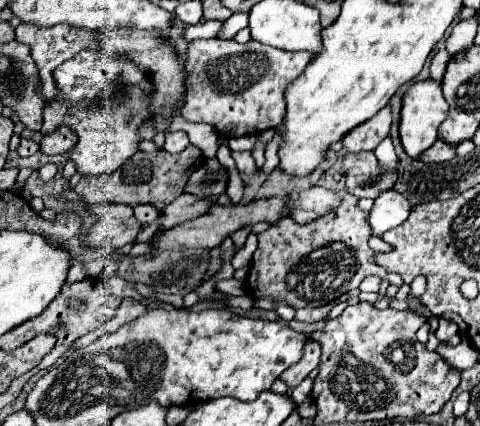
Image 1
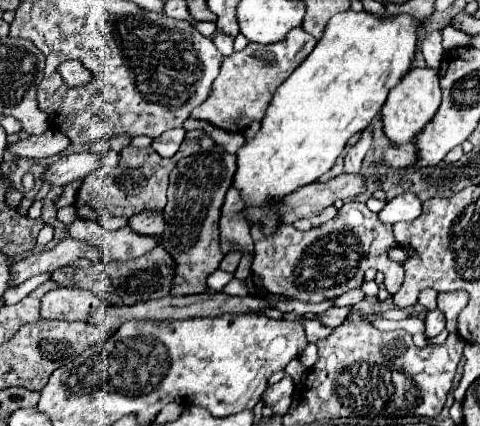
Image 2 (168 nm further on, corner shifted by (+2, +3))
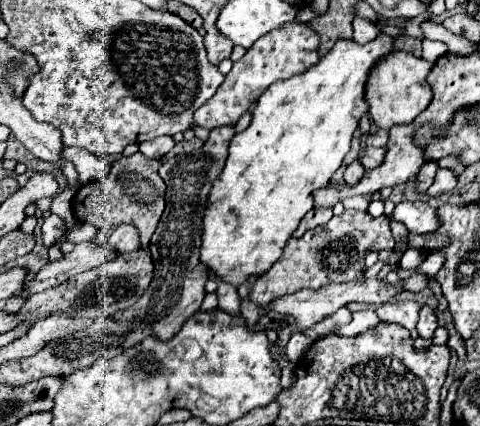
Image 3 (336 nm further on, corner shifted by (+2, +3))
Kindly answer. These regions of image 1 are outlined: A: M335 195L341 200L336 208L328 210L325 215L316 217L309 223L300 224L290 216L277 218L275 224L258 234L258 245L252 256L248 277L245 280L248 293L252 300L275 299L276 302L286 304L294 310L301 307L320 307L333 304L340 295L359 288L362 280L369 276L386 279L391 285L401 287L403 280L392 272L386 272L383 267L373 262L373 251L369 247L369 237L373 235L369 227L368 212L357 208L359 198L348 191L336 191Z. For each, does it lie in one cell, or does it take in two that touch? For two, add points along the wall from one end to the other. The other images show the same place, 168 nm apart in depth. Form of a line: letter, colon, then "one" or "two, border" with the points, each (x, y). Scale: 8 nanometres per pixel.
A: one

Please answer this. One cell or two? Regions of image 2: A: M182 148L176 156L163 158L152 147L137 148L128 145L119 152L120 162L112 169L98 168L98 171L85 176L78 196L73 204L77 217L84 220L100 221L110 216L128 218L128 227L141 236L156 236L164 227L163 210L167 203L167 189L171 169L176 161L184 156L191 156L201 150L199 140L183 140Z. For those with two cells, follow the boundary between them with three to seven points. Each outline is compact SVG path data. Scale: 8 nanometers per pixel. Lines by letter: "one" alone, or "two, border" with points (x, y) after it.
A: two, border (162, 211), (144, 210), (135, 213), (128, 219)

